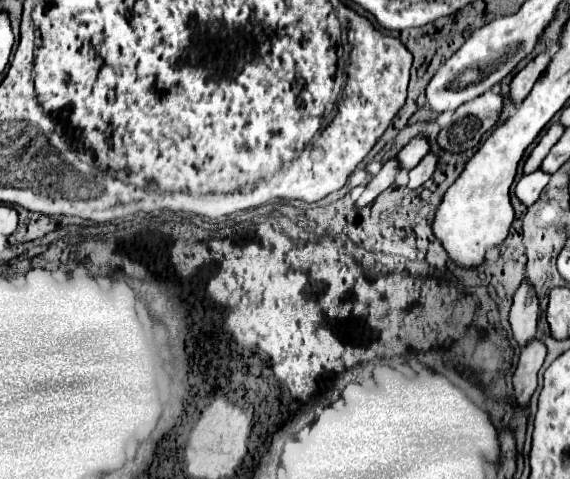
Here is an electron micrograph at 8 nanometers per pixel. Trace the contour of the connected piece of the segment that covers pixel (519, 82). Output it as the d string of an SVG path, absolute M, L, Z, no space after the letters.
M538 54L524 70L520 70L514 76L510 84L510 94L514 102L522 102L530 94L532 86L536 84L536 80L540 78L540 74L546 70L548 64L550 64L550 54Z

